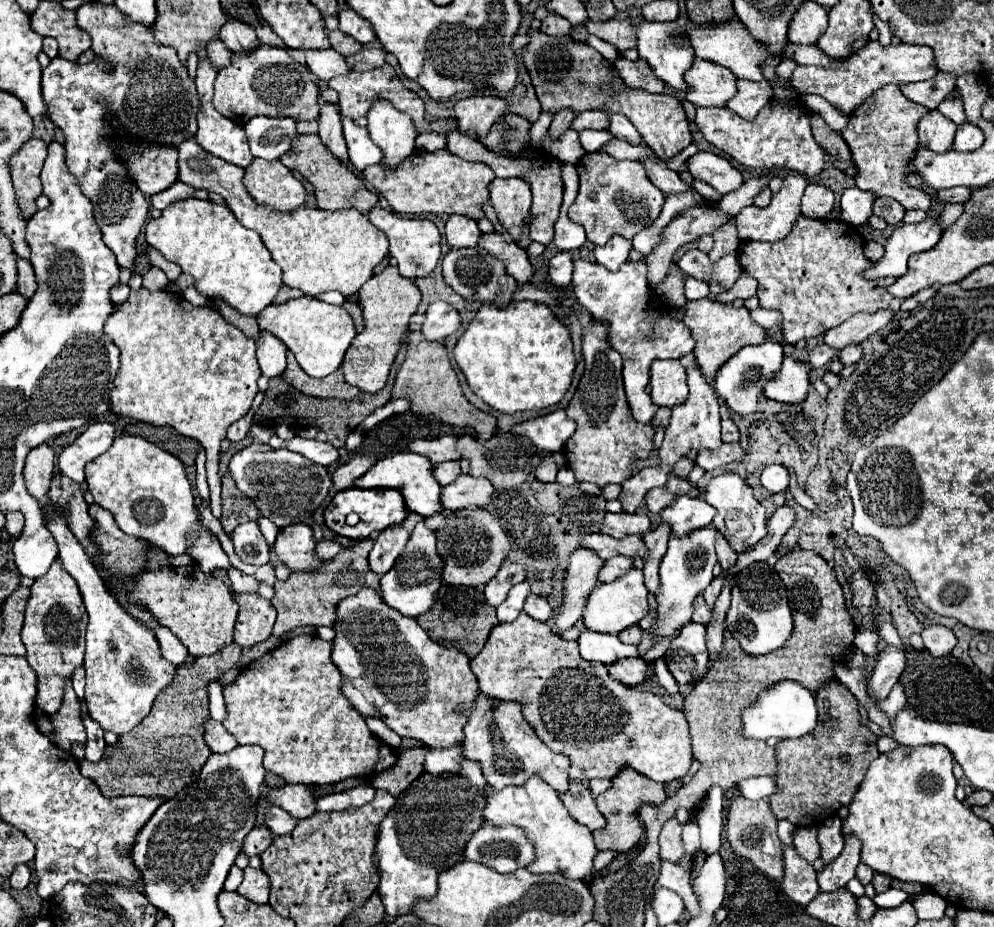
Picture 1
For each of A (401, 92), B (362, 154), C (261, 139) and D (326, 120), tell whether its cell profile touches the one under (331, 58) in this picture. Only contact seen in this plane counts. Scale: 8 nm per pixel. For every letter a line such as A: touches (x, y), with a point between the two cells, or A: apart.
A: touches (340, 75)
B: apart
C: apart
D: apart

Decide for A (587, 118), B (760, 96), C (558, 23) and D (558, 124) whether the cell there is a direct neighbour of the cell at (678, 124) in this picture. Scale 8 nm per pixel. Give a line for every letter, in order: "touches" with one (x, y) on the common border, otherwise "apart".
A: touches (594, 110)
B: apart
C: touches (552, 35)
D: touches (563, 109)

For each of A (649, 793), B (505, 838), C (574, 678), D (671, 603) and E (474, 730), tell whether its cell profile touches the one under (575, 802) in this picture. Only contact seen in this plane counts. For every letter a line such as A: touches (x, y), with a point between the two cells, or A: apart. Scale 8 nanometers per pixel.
A: touches (600, 813)
B: apart
C: touches (578, 781)
D: apart
E: touches (567, 789)

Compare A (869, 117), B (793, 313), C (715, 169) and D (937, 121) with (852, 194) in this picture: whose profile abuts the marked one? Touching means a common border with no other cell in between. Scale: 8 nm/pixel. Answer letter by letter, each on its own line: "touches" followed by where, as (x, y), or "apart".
A: touches (867, 191)
B: touches (849, 223)
C: apart
D: apart

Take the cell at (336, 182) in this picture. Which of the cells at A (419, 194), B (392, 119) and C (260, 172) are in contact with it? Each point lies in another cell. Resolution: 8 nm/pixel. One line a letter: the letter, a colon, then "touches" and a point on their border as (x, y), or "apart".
A: touches (368, 186)
B: apart
C: touches (285, 165)

